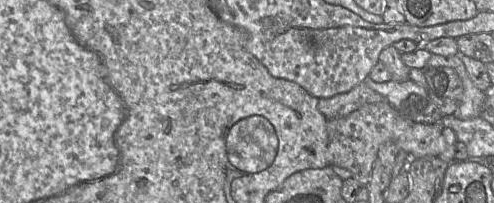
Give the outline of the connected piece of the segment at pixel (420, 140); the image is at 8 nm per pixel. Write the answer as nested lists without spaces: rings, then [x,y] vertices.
[[[388,101],[371,103],[339,119],[327,120],[329,165],[336,165],[352,172],[362,186],[367,186],[379,147],[392,142],[405,151],[410,159],[439,156],[441,153],[441,123],[414,122],[402,115]]]

